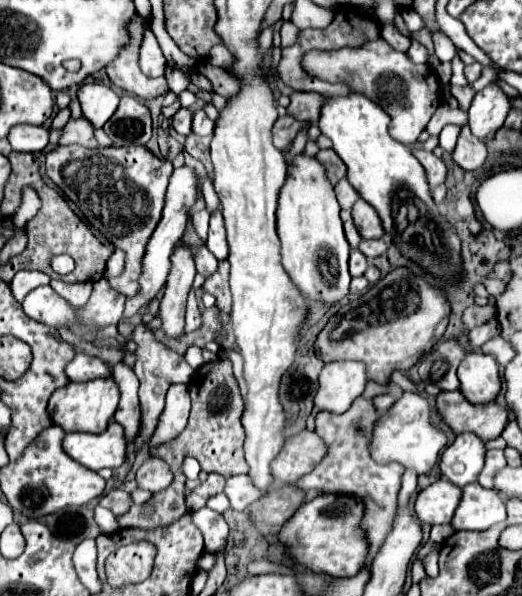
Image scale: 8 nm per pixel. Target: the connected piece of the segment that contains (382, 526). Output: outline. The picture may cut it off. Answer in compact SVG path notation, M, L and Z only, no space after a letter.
M357 398L353 406L345 414L329 414L327 410L319 412L315 416L317 422L317 434L327 442L329 454L323 458L323 462L305 478L297 482L301 490L319 490L319 492L347 492L347 494L359 494L365 498L365 532L371 544L369 562L381 548L397 508L397 494L401 486L401 464L377 464L373 462L369 454L369 440L373 438L373 426L379 418L379 412L373 408L373 400Z

